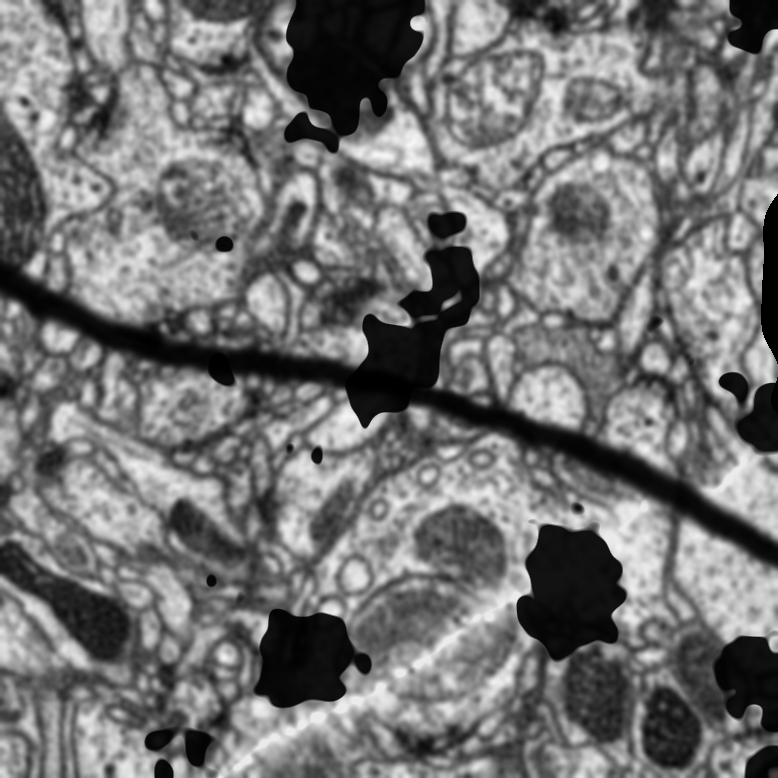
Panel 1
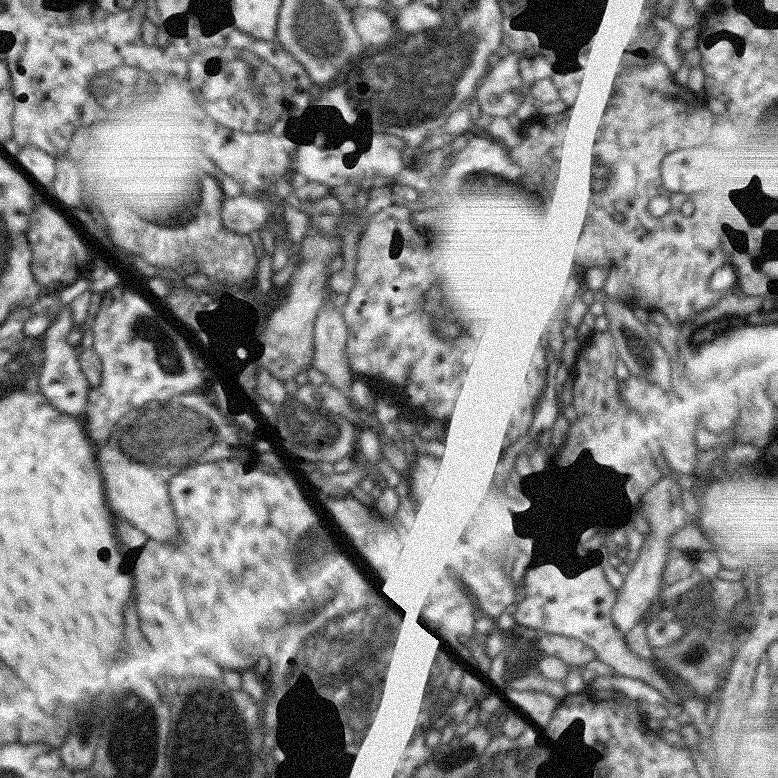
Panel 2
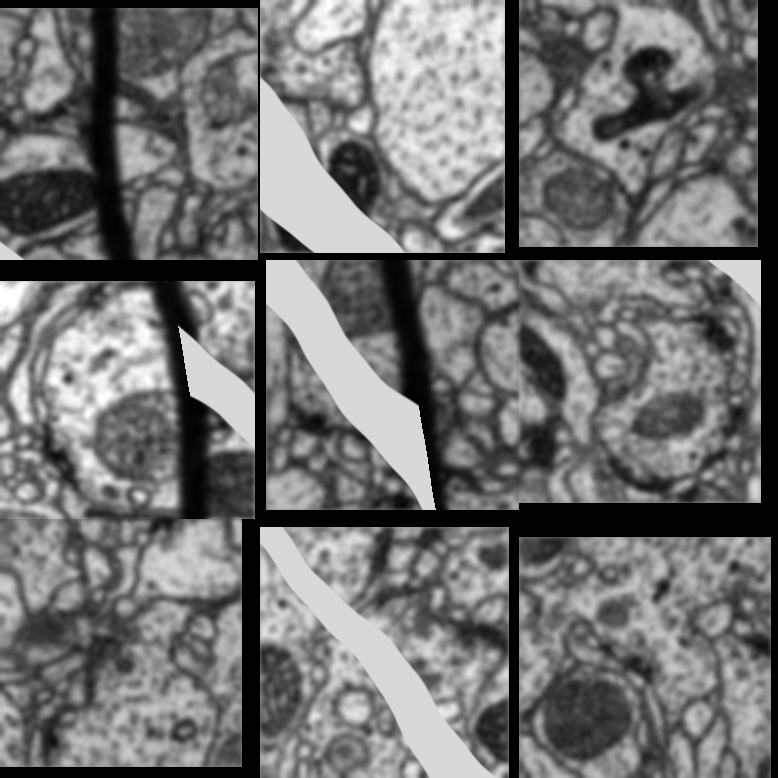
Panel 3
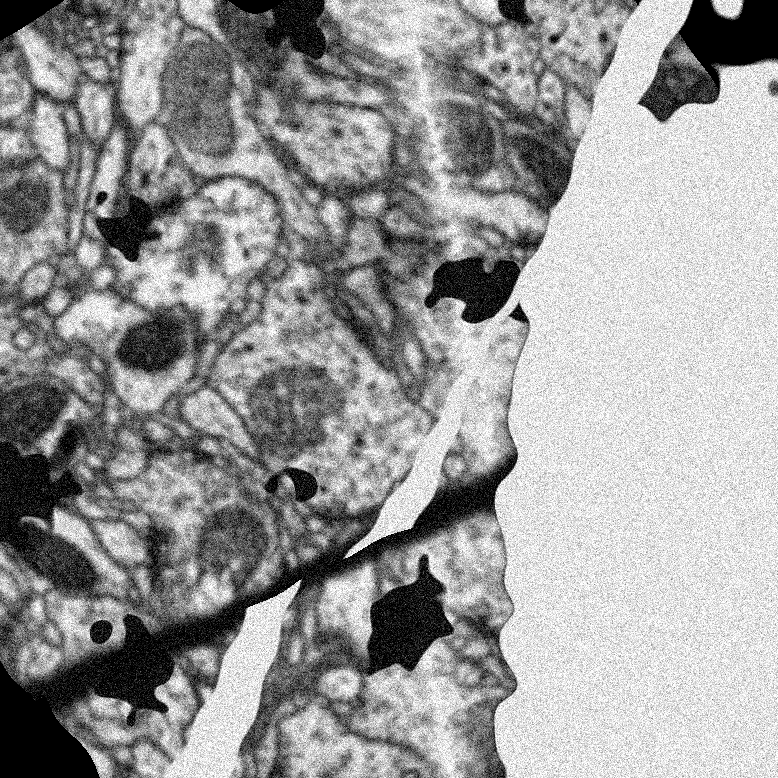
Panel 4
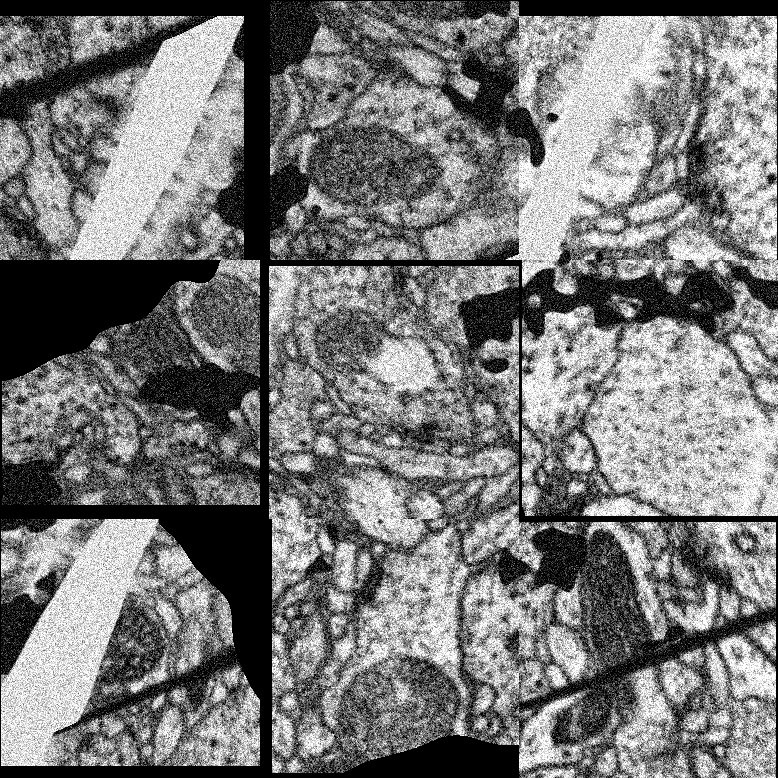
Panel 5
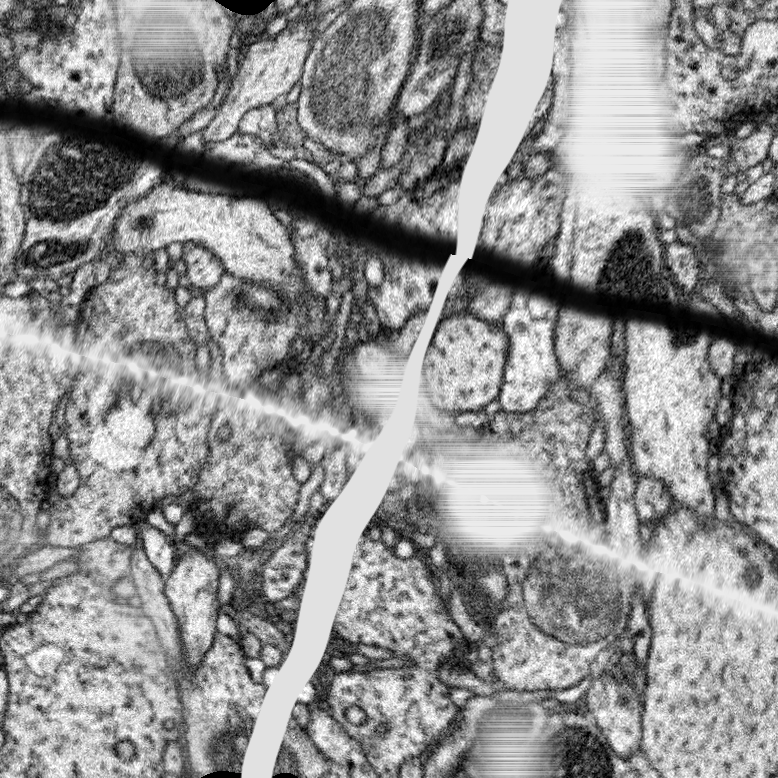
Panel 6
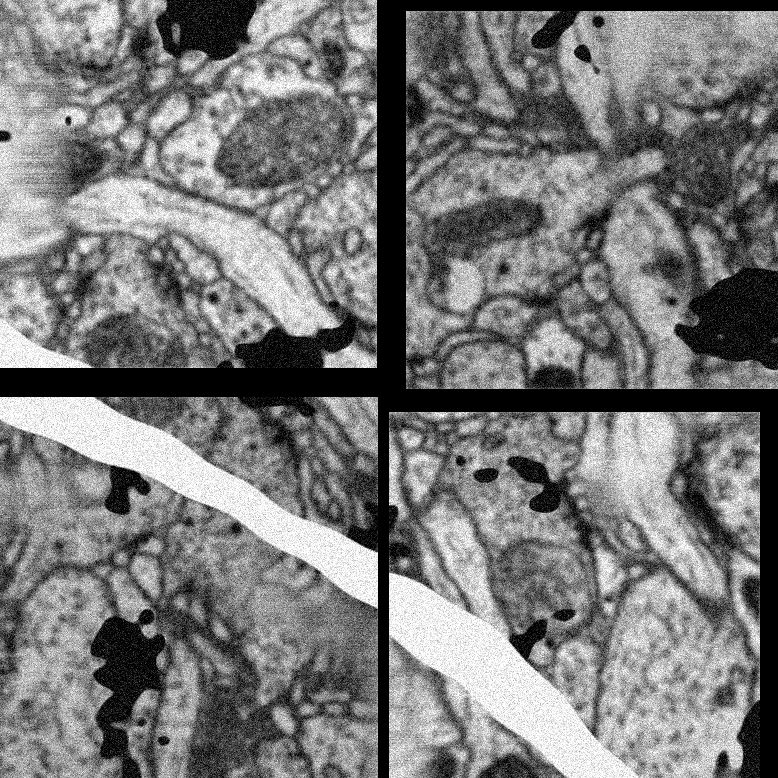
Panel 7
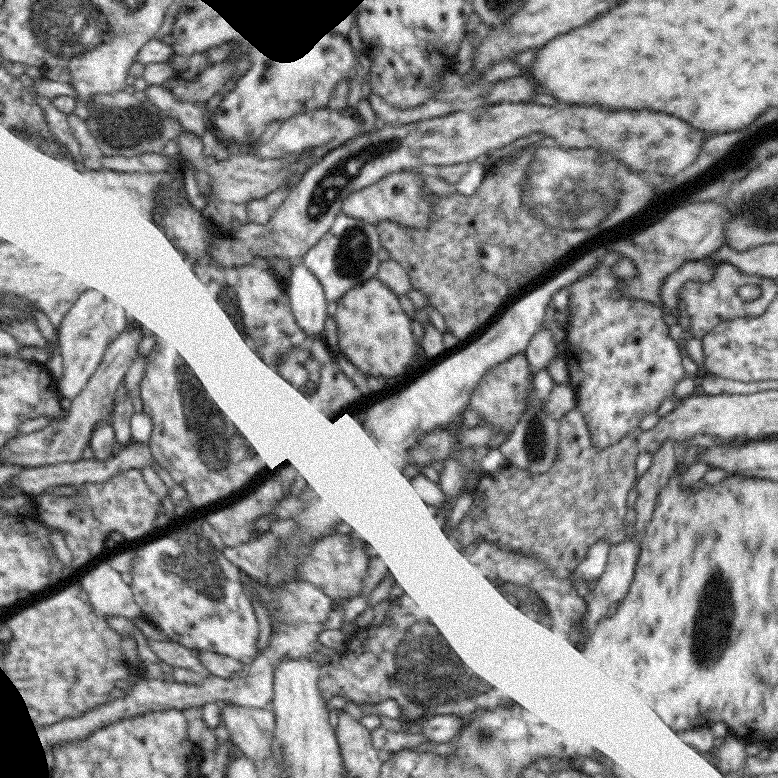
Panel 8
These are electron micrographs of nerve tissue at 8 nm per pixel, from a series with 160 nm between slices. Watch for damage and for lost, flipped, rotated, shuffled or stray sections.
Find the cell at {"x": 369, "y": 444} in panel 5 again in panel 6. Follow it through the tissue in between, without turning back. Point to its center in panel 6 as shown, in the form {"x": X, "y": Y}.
{"x": 41, "y": 561}

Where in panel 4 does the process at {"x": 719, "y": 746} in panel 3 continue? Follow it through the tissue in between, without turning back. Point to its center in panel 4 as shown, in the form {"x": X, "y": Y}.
{"x": 580, "y": 115}

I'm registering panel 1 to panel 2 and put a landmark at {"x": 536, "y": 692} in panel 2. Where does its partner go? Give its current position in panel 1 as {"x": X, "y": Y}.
{"x": 236, "y": 667}

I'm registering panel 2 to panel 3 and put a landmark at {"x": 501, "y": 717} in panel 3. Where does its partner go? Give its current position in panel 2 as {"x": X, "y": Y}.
{"x": 547, "y": 195}

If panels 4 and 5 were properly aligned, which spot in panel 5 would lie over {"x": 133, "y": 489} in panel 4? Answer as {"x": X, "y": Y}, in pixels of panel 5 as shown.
{"x": 114, "y": 754}

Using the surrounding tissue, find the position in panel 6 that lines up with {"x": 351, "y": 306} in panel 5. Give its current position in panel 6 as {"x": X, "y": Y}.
{"x": 146, "y": 344}

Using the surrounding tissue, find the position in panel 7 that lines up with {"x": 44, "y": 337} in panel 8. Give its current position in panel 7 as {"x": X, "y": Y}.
{"x": 561, "y": 59}

